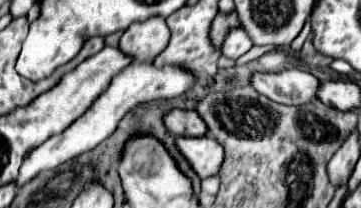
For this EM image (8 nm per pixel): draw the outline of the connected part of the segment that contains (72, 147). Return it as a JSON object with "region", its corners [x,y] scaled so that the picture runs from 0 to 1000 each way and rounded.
{"region":[[[368,303],[357,322],[346,322],[330,361],[313,370],[302,428],[258,495],[258,514],[247,524],[247,543],[224,553],[213,582],[202,582],[202,601],[191,601],[191,620],[180,620],[169,649],[147,649],[136,659],[136,678],[125,678],[125,697],[108,697],[58,793],[58,832],[47,851],[47,899],[69,889],[75,870],[86,870],[102,832],[114,822],[136,822],[152,813],[158,793],[175,793],[180,774],[269,707],[280,678],[291,678],[330,601],[330,582],[341,572],[341,553],[368,524],[385,495],[402,486],[424,486],[424,476],[468,476],[468,466],[496,466],[507,457],[529,409],[540,399],[540,361],[524,341],[507,341],[496,313],[468,313],[468,322],[446,322],[435,332],[424,303]]]}

